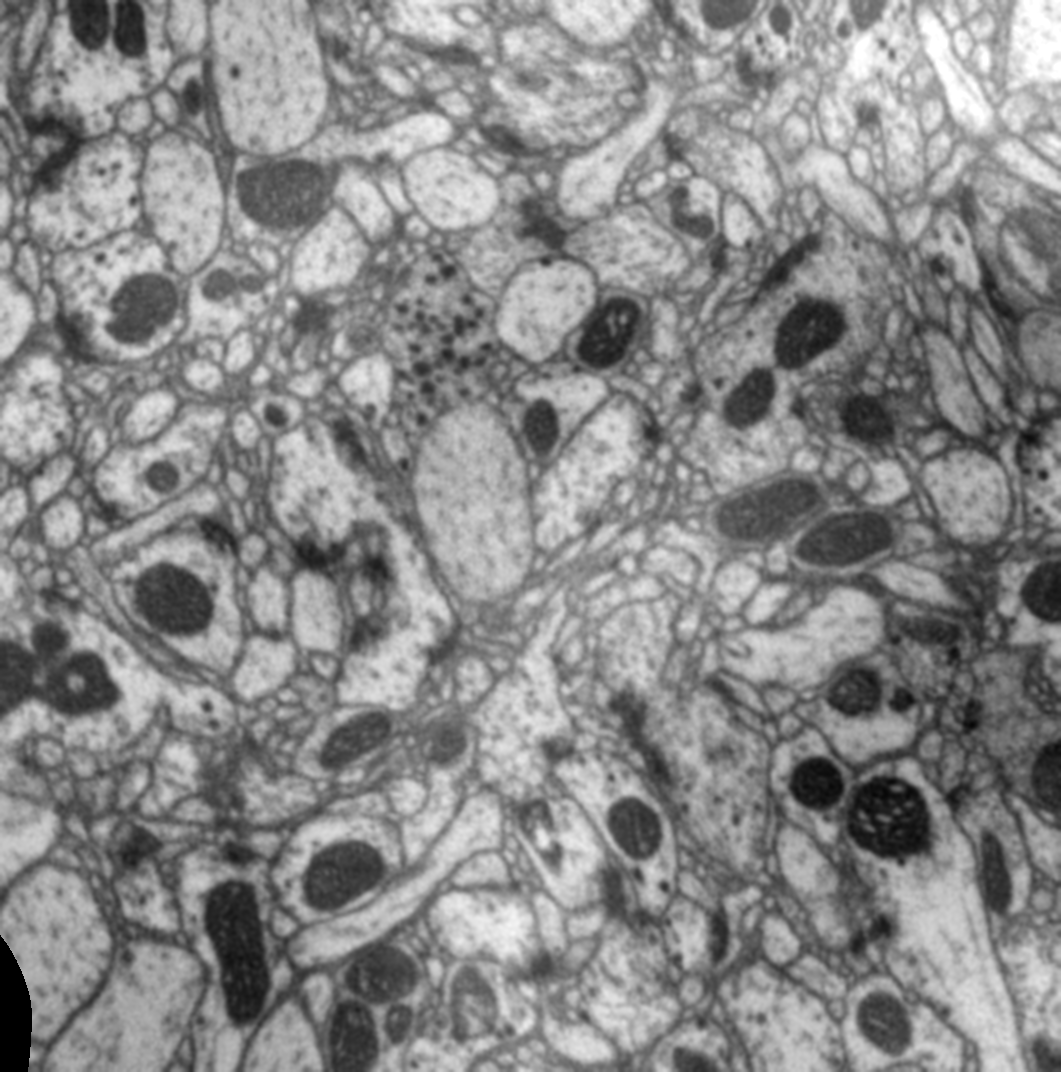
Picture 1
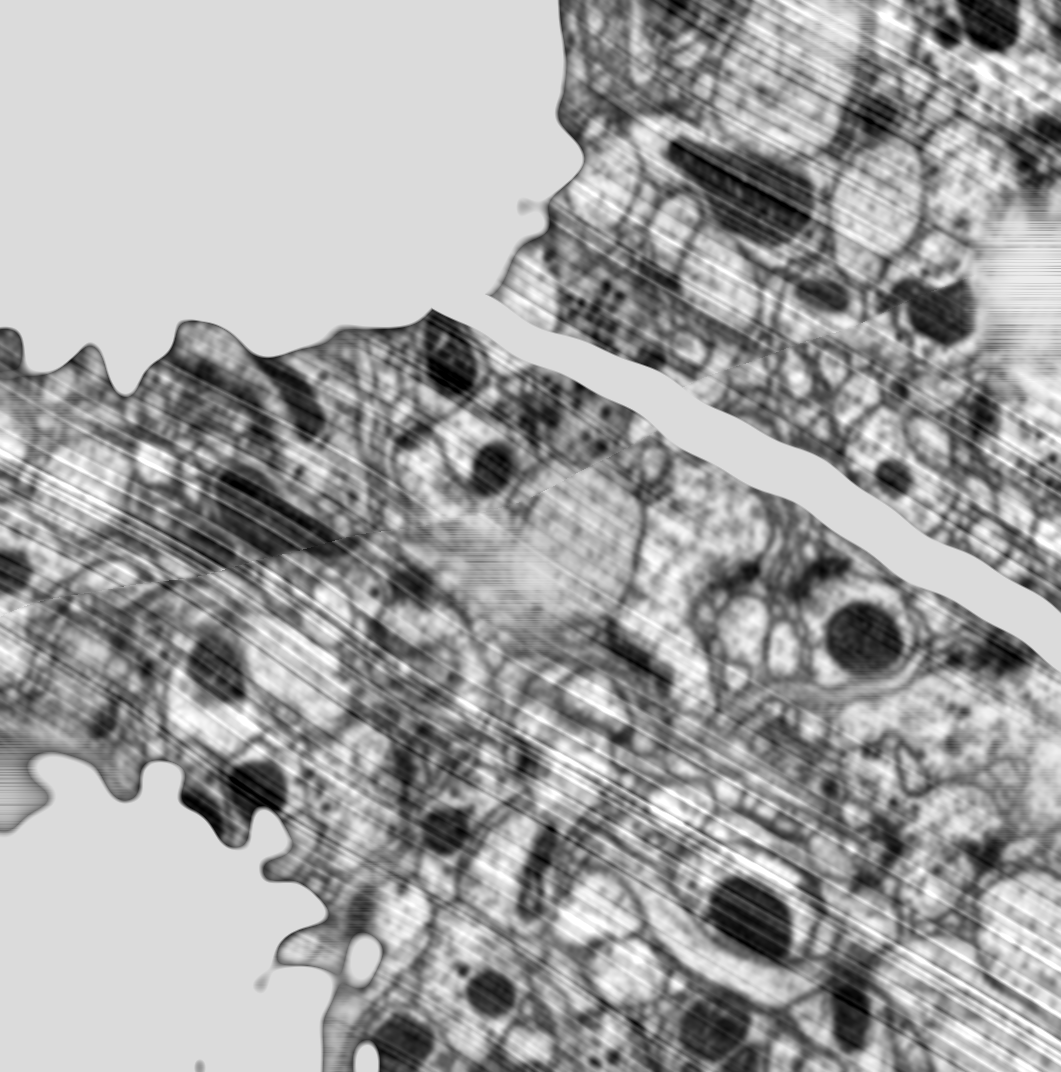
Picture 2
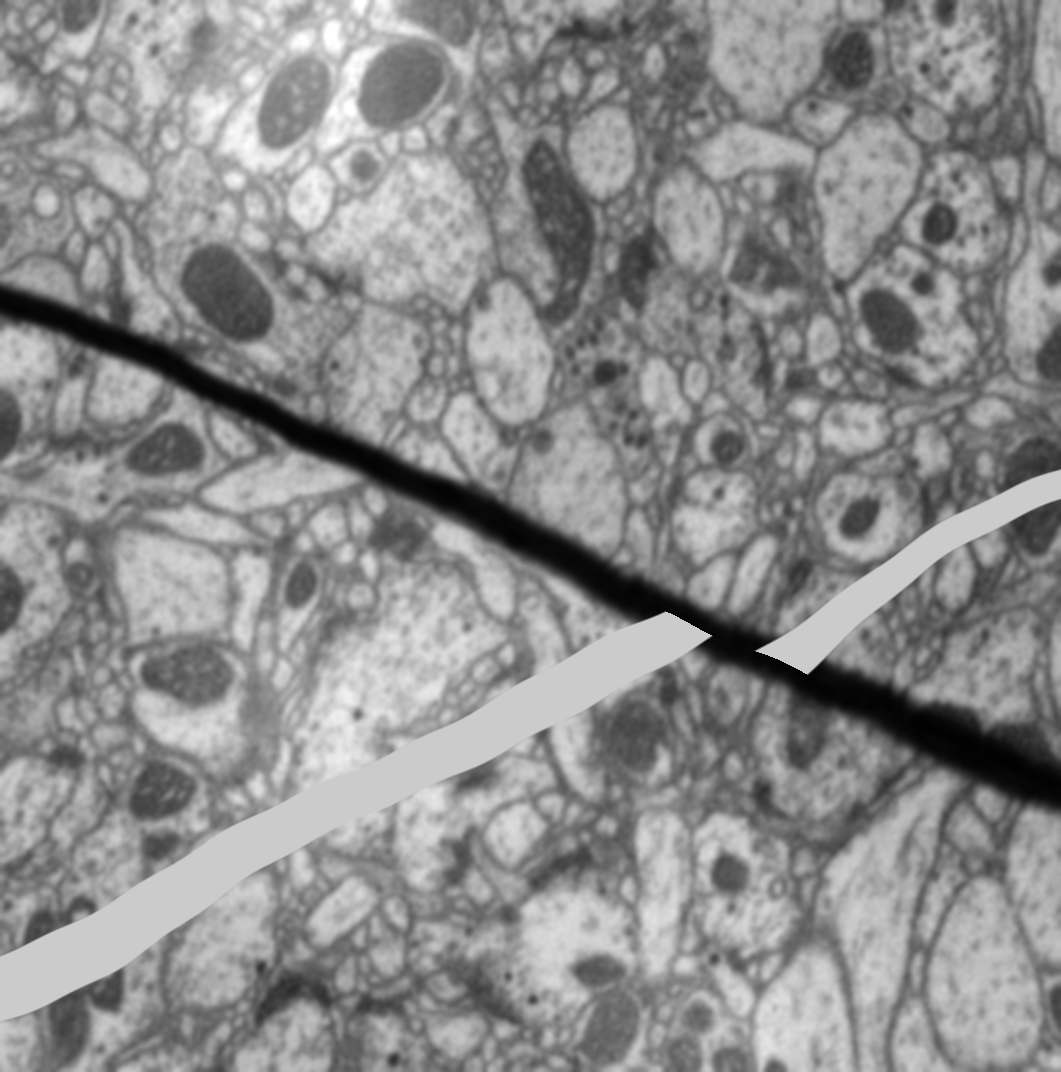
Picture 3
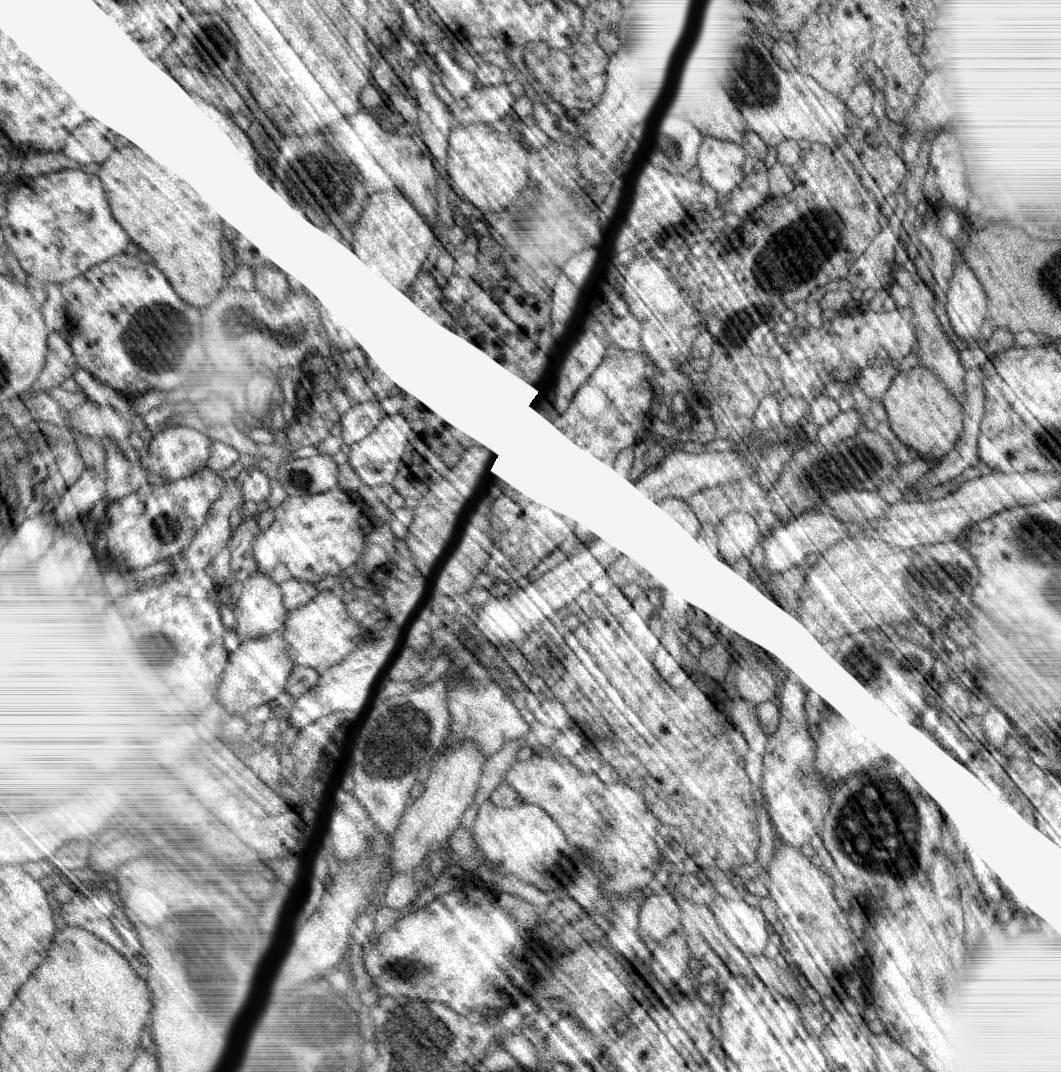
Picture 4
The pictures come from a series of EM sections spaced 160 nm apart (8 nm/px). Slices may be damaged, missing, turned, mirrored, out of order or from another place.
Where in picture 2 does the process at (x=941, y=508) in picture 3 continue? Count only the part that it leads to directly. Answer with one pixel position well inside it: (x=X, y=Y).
(x=987, y=539)

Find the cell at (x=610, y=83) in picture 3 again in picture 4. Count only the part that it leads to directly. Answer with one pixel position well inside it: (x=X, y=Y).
(x=460, y=81)

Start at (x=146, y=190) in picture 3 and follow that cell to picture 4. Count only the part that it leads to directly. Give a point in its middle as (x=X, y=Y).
(x=936, y=102)

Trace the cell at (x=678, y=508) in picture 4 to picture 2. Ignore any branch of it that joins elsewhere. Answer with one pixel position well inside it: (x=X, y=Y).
(x=367, y=597)

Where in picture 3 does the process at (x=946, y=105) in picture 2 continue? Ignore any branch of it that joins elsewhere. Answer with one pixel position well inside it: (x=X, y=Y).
(x=922, y=121)

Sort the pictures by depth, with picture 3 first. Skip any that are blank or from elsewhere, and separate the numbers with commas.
3, 4, 1, 2

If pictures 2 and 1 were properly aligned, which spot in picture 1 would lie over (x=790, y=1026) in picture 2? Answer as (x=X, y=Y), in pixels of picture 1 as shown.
(x=297, y=992)

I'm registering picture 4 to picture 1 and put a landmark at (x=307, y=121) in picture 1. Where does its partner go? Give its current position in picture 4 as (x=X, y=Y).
(x=346, y=102)

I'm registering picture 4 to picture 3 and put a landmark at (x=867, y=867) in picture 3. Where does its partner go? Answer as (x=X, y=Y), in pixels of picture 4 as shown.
(x=193, y=905)

